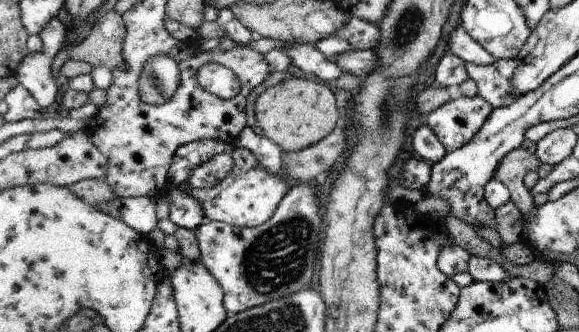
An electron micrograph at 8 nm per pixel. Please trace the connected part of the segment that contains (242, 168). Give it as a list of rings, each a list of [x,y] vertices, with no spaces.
[[[235,148],[232,153],[233,171],[215,185],[213,189],[189,188],[192,194],[204,207],[204,215],[208,221],[225,222],[232,226],[254,228],[271,219],[279,203],[291,191],[292,182],[284,174],[273,175],[265,169],[265,165],[257,163],[249,149]]]

